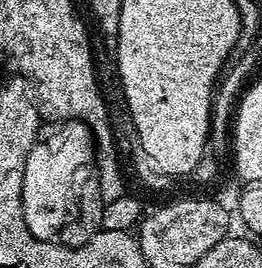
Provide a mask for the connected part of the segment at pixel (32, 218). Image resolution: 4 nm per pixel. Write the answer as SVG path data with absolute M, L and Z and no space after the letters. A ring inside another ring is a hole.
M85 122L59 123L49 139L37 140L26 156L26 168L22 176L22 216L30 236L43 242L51 242L65 226L69 226L80 212L83 185L94 170L94 139Z

